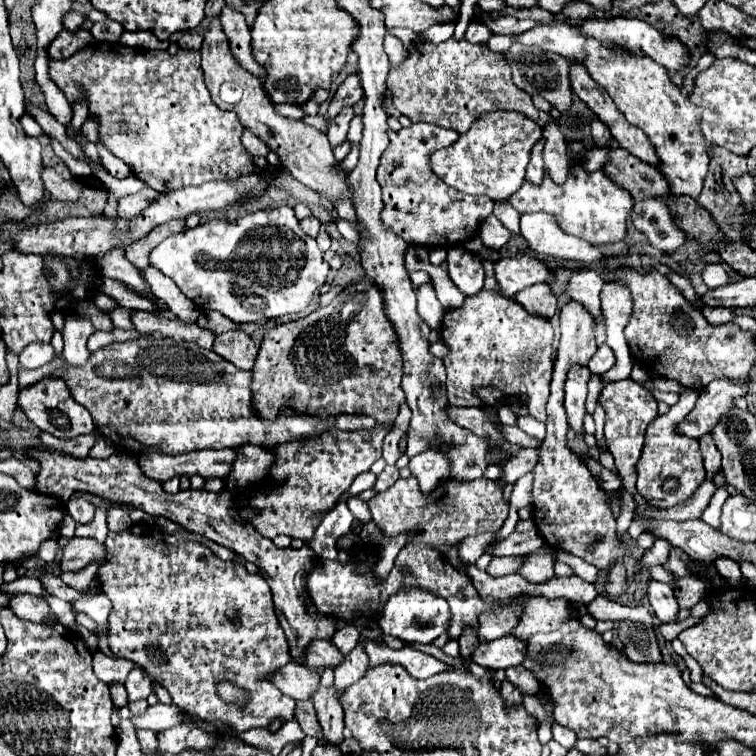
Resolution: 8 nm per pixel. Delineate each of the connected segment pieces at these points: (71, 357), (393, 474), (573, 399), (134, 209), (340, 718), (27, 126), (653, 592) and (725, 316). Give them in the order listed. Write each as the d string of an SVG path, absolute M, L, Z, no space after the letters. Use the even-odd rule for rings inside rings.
M72 312L66 313L66 324L64 324L64 358L72 366L82 366L86 360L90 360L90 350L86 348L88 336L94 332L94 326L90 320L80 318Z
M386 466L386 468L382 470L382 474L376 478L376 490L378 490L378 492L380 492L380 490L386 490L386 488L390 488L396 480L398 480L398 468L396 468L396 466Z
M572 366L566 378L566 396L564 408L568 416L568 424L576 434L584 434L584 400L586 400L586 382L590 378L590 370L586 366Z
M144 186L138 194L132 194L132 196L126 196L120 200L118 204L118 214L120 218L128 220L128 218L136 218L140 216L140 212L144 208L148 208L152 202L156 202L160 198L160 192L152 192L152 188Z
M318 688L312 696L312 704L316 708L324 738L328 744L340 746L344 742L344 712L340 702L336 700L336 688Z
M24 112L24 116L20 118L20 124L22 124L22 128L24 128L24 132L28 136L40 136L42 134L42 128L38 126L36 118L32 114L28 114L28 112Z
M650 578L646 582L646 596L660 622L676 622L678 604L676 604L674 592L672 592L672 586Z
M704 308L702 314L706 316L706 320L708 320L710 324L726 324L726 322L730 322L730 318L732 318L730 308Z

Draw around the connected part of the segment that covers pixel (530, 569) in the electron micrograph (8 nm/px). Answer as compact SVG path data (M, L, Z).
M540 548L526 558L520 574L526 576L526 580L532 584L548 582L550 578L554 578L554 560L546 552L546 548Z

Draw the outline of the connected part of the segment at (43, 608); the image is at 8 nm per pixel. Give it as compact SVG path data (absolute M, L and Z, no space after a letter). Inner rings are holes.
M6 594L8 606L18 618L30 622L48 622L52 620L52 612L46 598L32 594Z

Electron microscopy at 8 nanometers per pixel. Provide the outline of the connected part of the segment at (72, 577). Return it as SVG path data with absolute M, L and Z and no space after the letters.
M88 566L88 568L80 570L80 572L62 572L60 578L64 580L64 584L82 590L82 588L86 588L90 584L88 580L92 580L96 576L96 570L98 570L98 566Z

